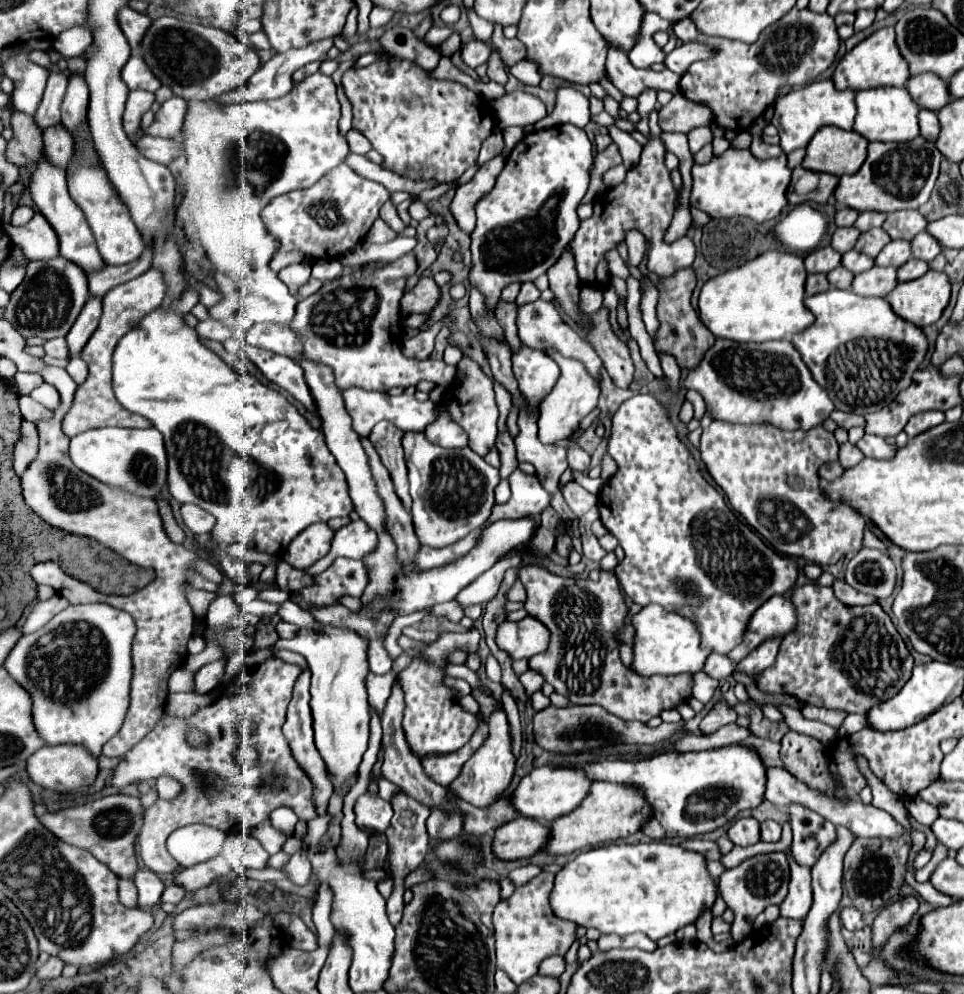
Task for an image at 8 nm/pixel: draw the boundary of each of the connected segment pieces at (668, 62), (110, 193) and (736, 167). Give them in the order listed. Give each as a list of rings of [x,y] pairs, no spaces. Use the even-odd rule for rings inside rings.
[[[689,42],[689,44],[683,44],[683,46],[677,46],[673,52],[667,54],[665,58],[665,66],[675,72],[675,74],[683,74],[687,70],[689,64],[693,64],[697,58],[699,58],[699,52],[697,52],[697,42]]]
[[[75,144],[75,154],[67,168],[67,174],[69,174],[67,186],[69,186],[69,194],[73,196],[77,206],[83,210],[87,224],[91,226],[91,230],[95,234],[99,254],[103,256],[103,260],[107,264],[115,264],[115,266],[129,264],[129,262],[137,260],[143,252],[143,238],[141,238],[141,232],[137,230],[135,222],[131,220],[127,206],[121,202],[121,198],[113,190],[113,184],[109,182],[105,170],[83,166],[79,160],[81,160],[79,146]]]
[[[727,148],[721,156],[713,156],[707,164],[693,166],[693,186],[691,186],[691,206],[707,212],[711,218],[731,218],[747,216],[755,222],[765,222],[777,218],[787,206],[785,190],[791,180],[791,170],[787,168],[787,156],[759,160],[749,148]]]

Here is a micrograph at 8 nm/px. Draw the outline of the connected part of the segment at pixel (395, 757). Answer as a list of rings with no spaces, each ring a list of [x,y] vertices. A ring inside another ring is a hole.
[[[395,684],[393,686],[393,692],[387,700],[387,706],[385,706],[385,712],[383,712],[383,718],[381,718],[381,726],[383,726],[383,746],[385,746],[385,762],[383,762],[383,776],[391,782],[395,782],[397,786],[401,786],[405,790],[405,794],[409,794],[411,798],[415,798],[417,802],[425,804],[427,808],[437,808],[441,806],[443,802],[447,804],[447,790],[435,782],[431,782],[429,778],[425,778],[425,772],[421,770],[421,762],[419,758],[415,756],[415,752],[411,750],[411,746],[407,744],[405,740],[405,734],[403,734],[403,708],[405,708],[405,702],[403,702],[403,694],[401,694],[401,688]]]

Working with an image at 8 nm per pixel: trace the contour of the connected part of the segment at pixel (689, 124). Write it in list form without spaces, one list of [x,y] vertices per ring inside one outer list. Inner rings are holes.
[[[675,94],[673,100],[659,110],[659,128],[663,132],[689,132],[697,126],[713,122],[713,110],[703,102],[691,102],[683,94]]]

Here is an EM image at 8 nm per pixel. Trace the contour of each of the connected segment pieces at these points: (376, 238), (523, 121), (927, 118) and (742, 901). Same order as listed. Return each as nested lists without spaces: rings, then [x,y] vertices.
[[[377,218],[369,230],[369,242],[373,244],[383,244],[383,242],[389,242],[389,240],[395,240],[397,238],[397,232],[393,232],[381,218]]]
[[[515,90],[493,100],[493,110],[499,126],[527,126],[541,120],[545,112],[545,104],[527,92]]]
[[[919,110],[919,128],[921,128],[921,136],[933,142],[933,138],[937,138],[937,130],[939,130],[937,114],[931,110]]]
[[[783,852],[773,854],[761,854],[745,860],[737,868],[725,870],[719,878],[719,890],[729,910],[733,910],[735,920],[731,928],[731,936],[735,942],[741,942],[741,938],[749,936],[753,932],[753,920],[757,914],[761,914],[771,904],[781,904],[787,896],[787,884],[789,884],[789,864],[787,856]]]

